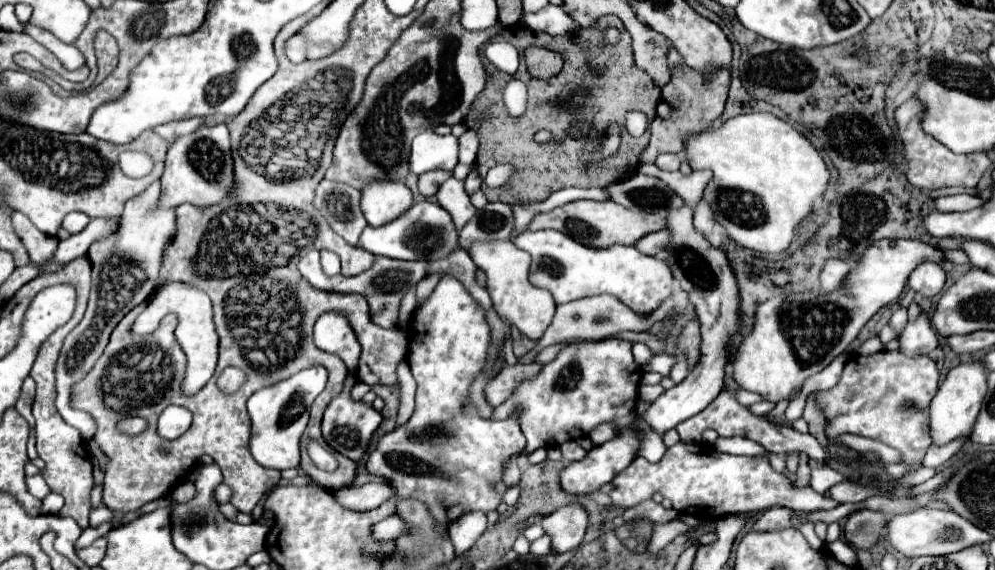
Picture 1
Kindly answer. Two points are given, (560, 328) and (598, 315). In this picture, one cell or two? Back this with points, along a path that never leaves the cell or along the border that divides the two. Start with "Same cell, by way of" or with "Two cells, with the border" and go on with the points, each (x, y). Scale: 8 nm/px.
Same cell, by way of (588, 318)

